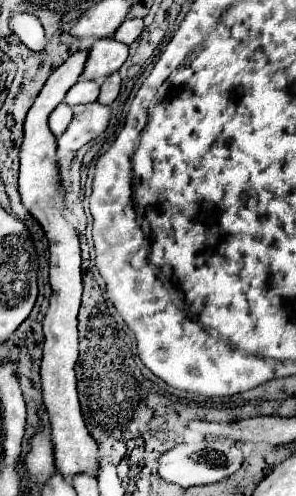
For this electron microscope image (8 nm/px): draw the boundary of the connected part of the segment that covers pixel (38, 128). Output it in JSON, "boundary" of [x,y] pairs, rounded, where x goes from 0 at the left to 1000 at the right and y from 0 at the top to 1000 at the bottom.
{"boundary":[[[294,101],[247,105],[152,165],[145,181],[118,198],[91,238],[84,238],[84,282],[71,294],[71,343],[64,343],[64,391],[84,423],[139,452],[152,480],[166,484],[166,573],[172,601],[166,625],[145,645],[152,710],[139,726],[139,766],[145,766],[145,810],[179,863],[179,903],[186,903],[186,944],[213,964],[240,964],[267,952],[328,952],[334,915],[328,891],[307,883],[287,847],[274,839],[274,819],[253,782],[253,730],[260,730],[260,625],[274,613],[274,504],[267,476],[247,456],[220,444],[220,415],[193,411],[186,395],[206,391],[206,371],[193,355],[193,315],[186,315],[186,274],[166,262],[166,230],[213,206],[226,181],[260,169],[287,125]]]}

